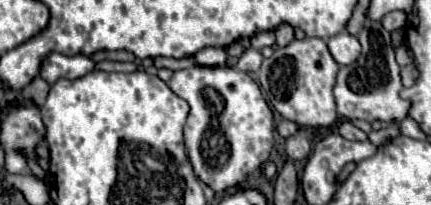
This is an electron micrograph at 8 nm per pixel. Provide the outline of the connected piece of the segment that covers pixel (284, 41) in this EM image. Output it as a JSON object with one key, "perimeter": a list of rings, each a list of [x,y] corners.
{"perimeter":[[[280,25],[276,29],[276,43],[278,43],[278,47],[288,45],[292,39],[294,39],[294,29],[290,25]]]}

